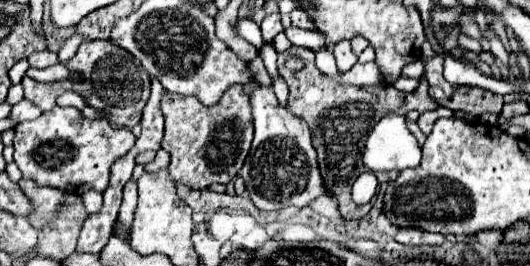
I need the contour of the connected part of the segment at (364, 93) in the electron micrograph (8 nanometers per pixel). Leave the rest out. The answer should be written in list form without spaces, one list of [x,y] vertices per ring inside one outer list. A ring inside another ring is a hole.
[[[292,45],[291,49],[277,53],[277,65],[279,75],[287,81],[289,85],[289,99],[287,99],[287,111],[291,111],[295,117],[307,121],[309,131],[311,131],[311,143],[317,151],[319,159],[319,171],[323,175],[323,183],[327,183],[327,193],[335,195],[339,201],[339,213],[343,219],[363,219],[373,203],[367,205],[355,205],[351,199],[351,187],[355,179],[365,173],[367,169],[363,167],[363,143],[375,123],[383,119],[383,115],[395,111],[399,115],[405,115],[407,111],[417,109],[419,113],[431,111],[439,107],[427,93],[427,81],[421,77],[421,85],[417,93],[401,93],[393,85],[373,85],[373,87],[355,87],[355,85],[343,85],[337,83],[333,77],[327,77],[319,73],[315,65],[315,53],[309,49],[301,49]],[[288,57],[299,57],[305,67],[303,71],[289,71],[287,67],[282,69]]]

